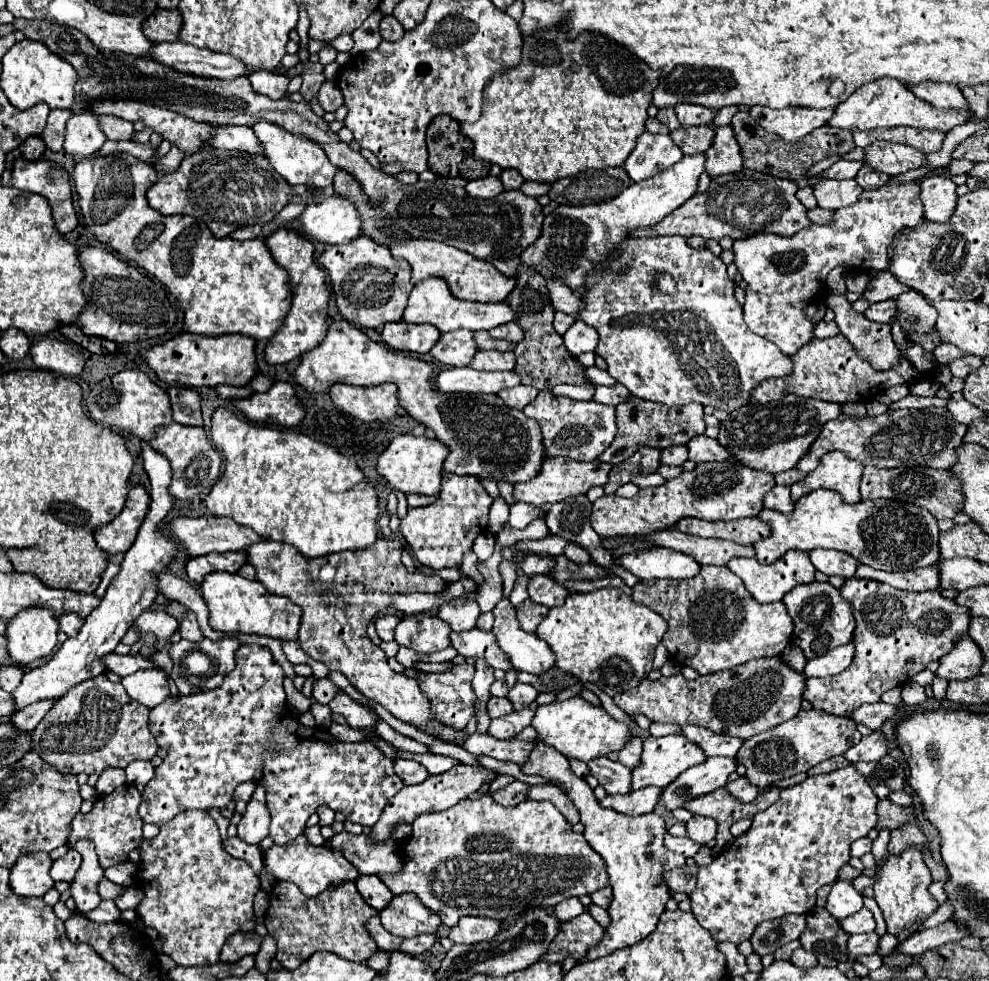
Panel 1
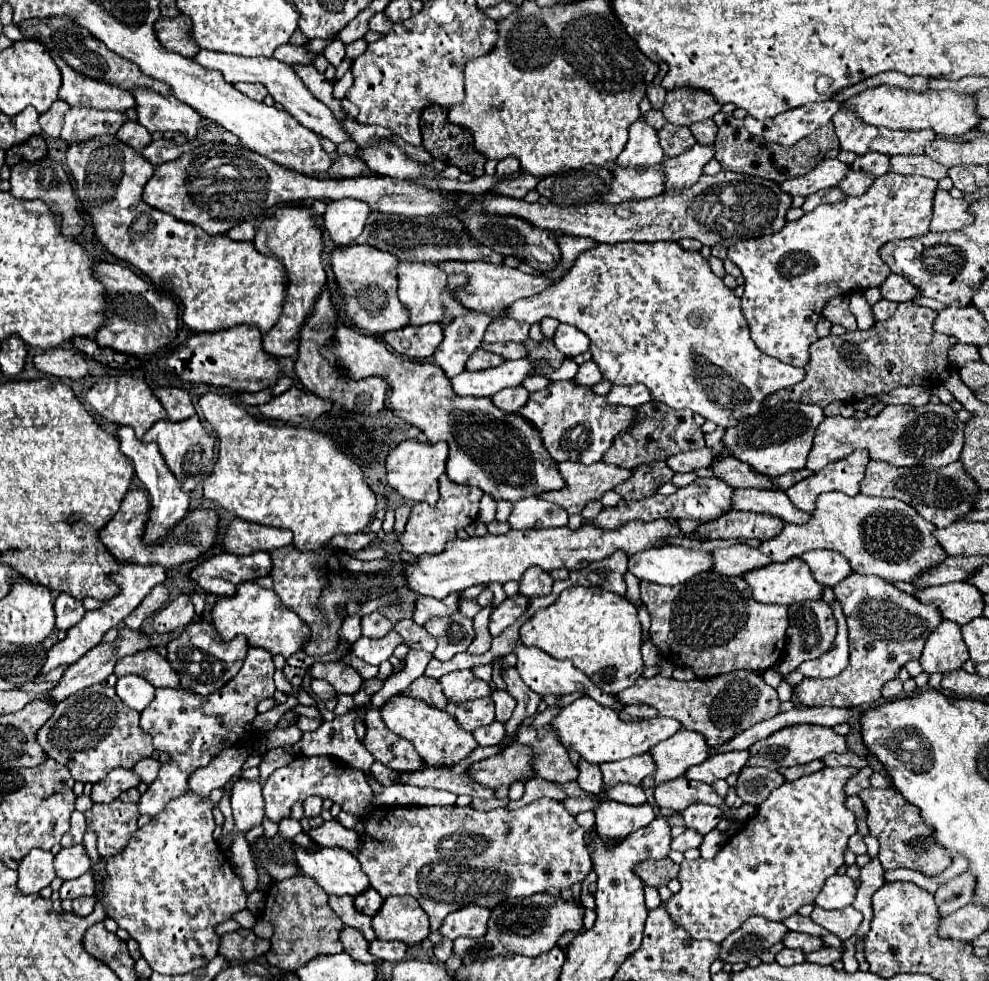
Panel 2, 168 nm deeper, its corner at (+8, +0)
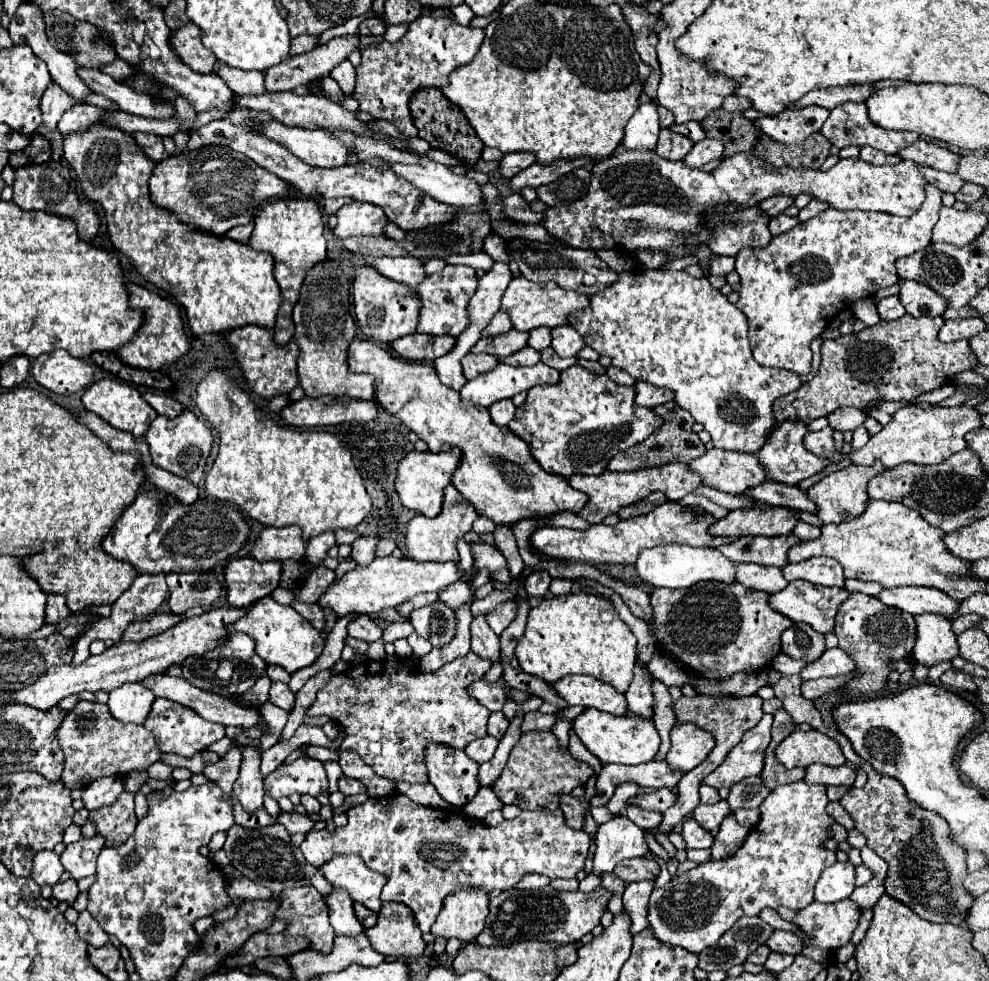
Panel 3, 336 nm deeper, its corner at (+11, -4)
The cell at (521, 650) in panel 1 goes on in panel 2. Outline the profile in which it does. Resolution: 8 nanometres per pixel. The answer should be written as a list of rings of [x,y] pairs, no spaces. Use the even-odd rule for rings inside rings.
[[[517,643],[515,653],[517,653],[517,669],[519,669],[519,675],[521,675],[521,679],[525,681],[525,685],[527,685],[529,689],[533,689],[535,693],[539,693],[539,695],[583,693],[583,695],[595,699],[597,703],[601,703],[603,707],[609,707],[609,709],[615,709],[615,711],[621,711],[621,709],[623,709],[623,703],[619,703],[619,699],[617,699],[615,695],[603,693],[603,691],[601,691],[593,681],[589,681],[589,679],[585,677],[585,673],[579,671],[571,661],[553,659],[553,657],[549,657],[547,653],[543,653],[541,649],[525,647],[523,643]]]

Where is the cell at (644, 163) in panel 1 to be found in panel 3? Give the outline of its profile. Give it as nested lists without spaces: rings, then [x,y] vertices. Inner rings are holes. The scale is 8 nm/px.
[[[656,101],[648,105],[640,105],[640,109],[630,117],[626,125],[626,135],[622,141],[624,151],[636,151],[636,149],[648,149],[654,151],[658,143],[658,111],[656,111]]]

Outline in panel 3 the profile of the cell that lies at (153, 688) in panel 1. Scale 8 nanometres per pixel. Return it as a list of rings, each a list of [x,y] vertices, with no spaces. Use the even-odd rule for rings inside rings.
[[[128,683],[120,685],[110,693],[110,713],[124,723],[144,723],[144,717],[148,715],[154,693],[146,689],[142,683]]]

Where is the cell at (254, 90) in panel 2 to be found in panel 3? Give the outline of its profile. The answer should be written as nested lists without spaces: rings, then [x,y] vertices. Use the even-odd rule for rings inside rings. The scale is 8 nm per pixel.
[[[220,65],[218,75],[236,95],[262,95],[266,91],[262,71],[242,71],[228,65]]]

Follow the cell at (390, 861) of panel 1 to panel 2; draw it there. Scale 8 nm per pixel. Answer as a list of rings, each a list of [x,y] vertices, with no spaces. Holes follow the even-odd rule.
[[[335,819],[325,821],[319,827],[311,827],[307,831],[307,835],[321,847],[341,847],[341,849],[347,849],[351,853],[355,853],[357,845],[359,845],[359,833],[345,829]]]

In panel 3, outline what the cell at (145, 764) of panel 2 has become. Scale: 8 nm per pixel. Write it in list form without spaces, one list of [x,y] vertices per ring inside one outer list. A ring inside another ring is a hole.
[[[156,761],[154,765],[150,765],[146,769],[146,773],[148,773],[150,779],[168,779],[170,773],[172,773],[172,767],[166,765],[166,763],[162,763],[162,761]]]

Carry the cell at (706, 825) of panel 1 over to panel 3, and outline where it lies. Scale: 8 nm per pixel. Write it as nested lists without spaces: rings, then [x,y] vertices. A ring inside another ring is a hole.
[[[720,801],[716,805],[702,805],[700,803],[694,809],[692,819],[696,819],[698,825],[704,827],[706,831],[712,831],[712,829],[716,829],[722,823],[722,819],[728,815],[728,811],[730,811],[730,807],[728,807],[726,801]]]

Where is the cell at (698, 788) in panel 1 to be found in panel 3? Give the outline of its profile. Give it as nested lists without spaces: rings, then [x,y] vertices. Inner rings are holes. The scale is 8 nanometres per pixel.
[[[764,715],[760,723],[744,733],[740,743],[726,755],[726,761],[704,777],[704,785],[732,787],[750,775],[760,775],[764,767],[764,751],[770,743],[770,727],[774,723],[774,715]]]

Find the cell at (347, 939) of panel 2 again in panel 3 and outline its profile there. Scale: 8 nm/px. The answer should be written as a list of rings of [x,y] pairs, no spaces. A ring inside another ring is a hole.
[[[334,889],[326,897],[326,905],[330,909],[330,925],[334,927],[336,935],[346,935],[346,937],[356,937],[356,933],[362,933],[364,927],[354,915],[352,909],[352,899],[348,897],[346,891]]]

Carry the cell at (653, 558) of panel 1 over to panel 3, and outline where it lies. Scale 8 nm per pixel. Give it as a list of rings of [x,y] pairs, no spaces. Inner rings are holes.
[[[662,545],[662,547],[644,549],[638,555],[634,567],[638,577],[652,587],[678,589],[678,587],[690,587],[698,581],[724,581],[724,583],[734,581],[734,563],[728,561],[718,549],[708,549],[708,547],[694,549],[686,545]]]

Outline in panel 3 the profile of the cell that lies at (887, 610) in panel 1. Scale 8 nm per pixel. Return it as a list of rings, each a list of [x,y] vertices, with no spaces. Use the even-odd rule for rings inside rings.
[[[856,591],[848,595],[848,601],[844,601],[844,605],[840,605],[836,613],[834,633],[840,641],[840,649],[844,649],[856,663],[856,669],[852,671],[854,679],[838,687],[838,693],[848,693],[850,697],[866,697],[884,689],[896,661],[906,661],[910,657],[916,643],[916,621],[914,615],[892,609],[878,597]]]

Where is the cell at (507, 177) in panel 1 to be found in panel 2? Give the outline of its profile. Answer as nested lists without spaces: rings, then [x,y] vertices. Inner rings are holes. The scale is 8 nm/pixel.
[[[505,157],[505,159],[501,159],[499,163],[497,163],[497,177],[511,177],[511,175],[515,175],[517,171],[521,169],[521,165],[519,165],[519,161],[515,159],[515,157]]]

